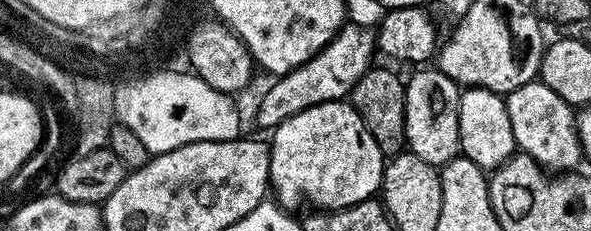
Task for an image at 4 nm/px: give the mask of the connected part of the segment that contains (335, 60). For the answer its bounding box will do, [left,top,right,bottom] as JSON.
[257,22,374,130]

